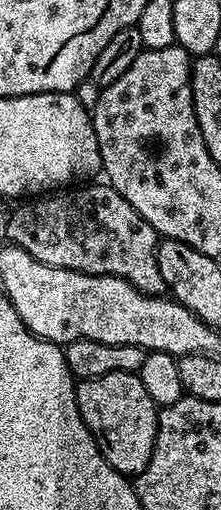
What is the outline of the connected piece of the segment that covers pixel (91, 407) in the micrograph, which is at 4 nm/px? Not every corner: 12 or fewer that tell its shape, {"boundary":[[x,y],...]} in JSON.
{"boundary":[[137,373],[78,381],[98,452],[137,478],[159,411]]}

